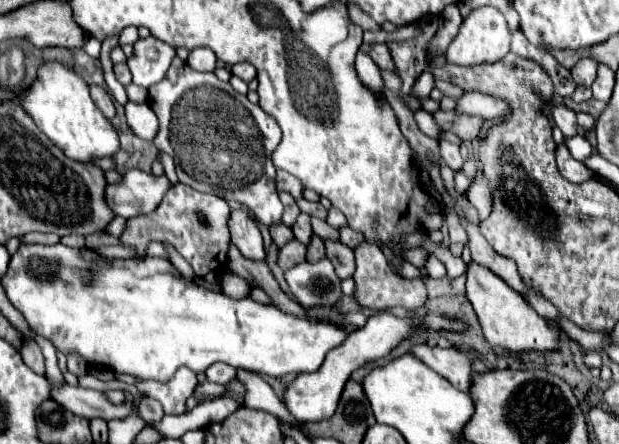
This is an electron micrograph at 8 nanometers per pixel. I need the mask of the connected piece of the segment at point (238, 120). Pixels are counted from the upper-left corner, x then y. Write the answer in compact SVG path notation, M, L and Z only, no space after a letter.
M175 56L165 78L149 88L149 106L159 118L159 132L153 140L157 150L169 152L175 160L179 182L199 190L215 194L227 202L239 202L249 208L249 212L267 228L281 222L283 204L275 186L275 166L271 162L271 152L279 144L279 126L271 116L247 100L247 96L237 94L229 82L221 82L213 72L197 72L187 66L187 62Z

